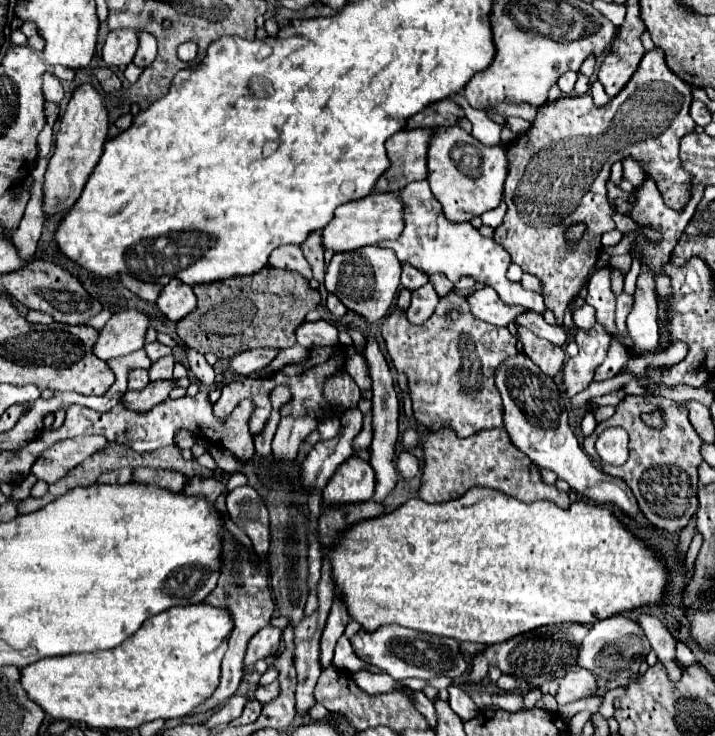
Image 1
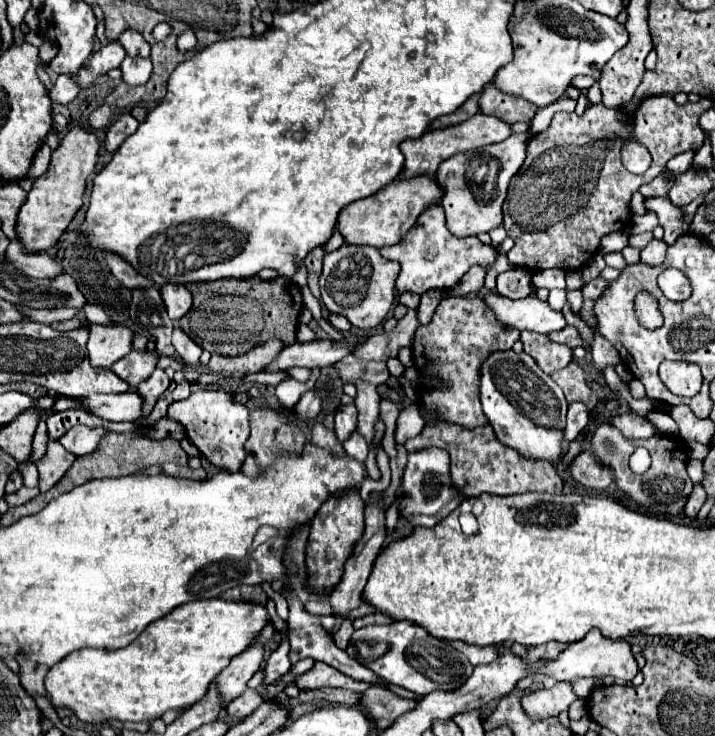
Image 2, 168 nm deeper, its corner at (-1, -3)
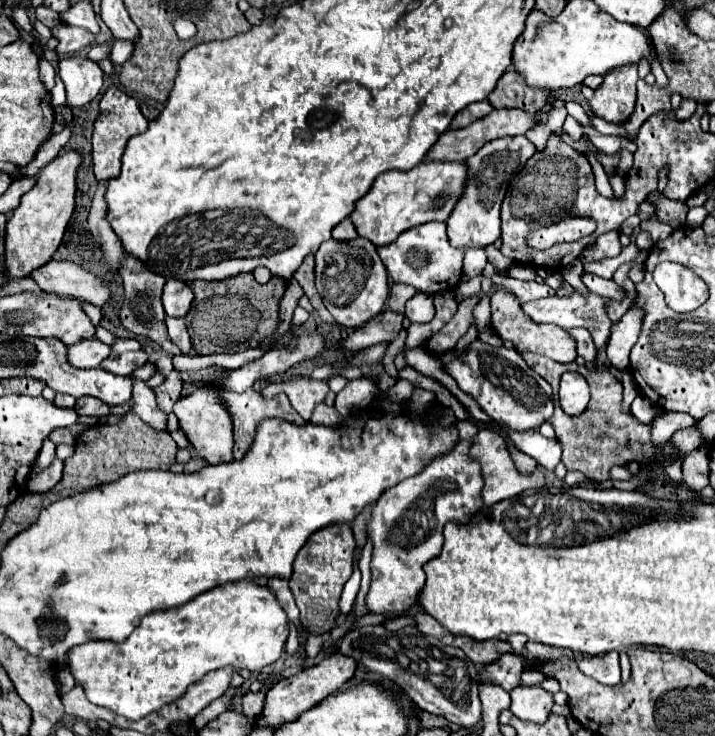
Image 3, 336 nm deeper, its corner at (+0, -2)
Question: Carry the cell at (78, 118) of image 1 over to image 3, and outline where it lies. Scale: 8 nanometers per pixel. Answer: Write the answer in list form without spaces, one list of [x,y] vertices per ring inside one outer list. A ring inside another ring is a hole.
[[[65,151],[55,157],[39,171],[37,185],[21,197],[19,207],[9,215],[5,235],[5,273],[9,279],[29,277],[33,269],[39,269],[51,261],[75,209],[75,179],[79,163],[81,155],[77,151]]]

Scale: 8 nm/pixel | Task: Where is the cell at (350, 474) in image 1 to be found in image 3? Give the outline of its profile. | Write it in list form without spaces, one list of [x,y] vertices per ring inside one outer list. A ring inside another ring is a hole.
[[[339,523],[337,527],[325,527],[313,533],[309,537],[309,543],[305,543],[305,547],[297,553],[289,587],[301,611],[301,625],[305,631],[313,635],[323,635],[335,627],[341,591],[345,581],[353,573],[353,549],[355,541],[351,527],[347,523]]]

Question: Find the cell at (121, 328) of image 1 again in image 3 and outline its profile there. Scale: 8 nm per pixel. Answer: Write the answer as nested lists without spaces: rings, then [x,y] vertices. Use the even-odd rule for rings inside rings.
[[[87,339],[81,343],[69,345],[67,363],[77,369],[91,369],[91,367],[99,367],[107,355],[109,355],[109,345],[97,339]]]

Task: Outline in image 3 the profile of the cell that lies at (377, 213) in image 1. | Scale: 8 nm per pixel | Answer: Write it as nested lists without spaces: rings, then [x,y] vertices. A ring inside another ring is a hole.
[[[425,159],[421,165],[409,171],[387,171],[375,179],[369,193],[357,201],[357,207],[351,215],[357,233],[369,241],[379,245],[393,243],[399,233],[417,227],[429,221],[447,221],[457,201],[463,197],[467,183],[467,165],[465,163],[449,163],[449,161],[429,161]]]

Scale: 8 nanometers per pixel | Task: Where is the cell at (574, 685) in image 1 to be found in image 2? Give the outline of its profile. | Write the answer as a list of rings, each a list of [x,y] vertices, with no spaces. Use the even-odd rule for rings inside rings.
[[[556,682],[552,688],[542,688],[532,694],[522,696],[524,712],[530,714],[530,718],[548,718],[558,716],[562,710],[568,710],[568,706],[578,700],[574,694],[574,688],[570,682]]]

